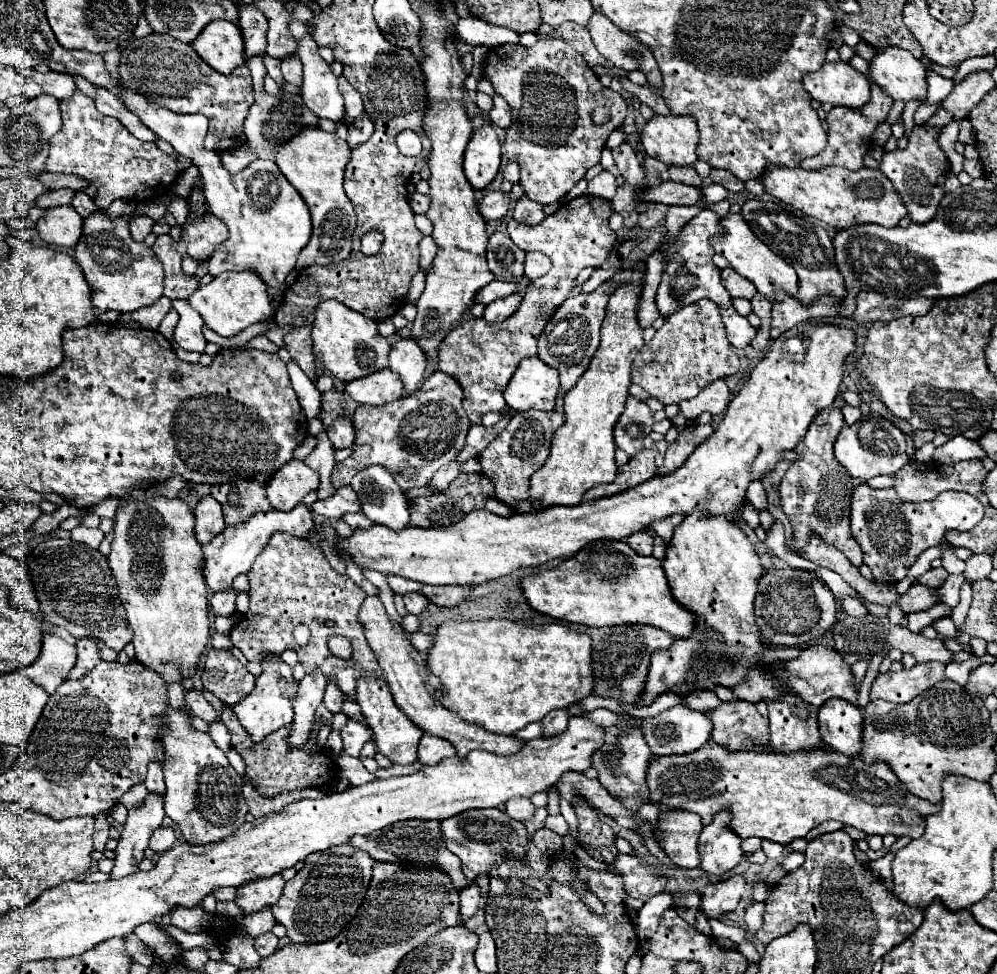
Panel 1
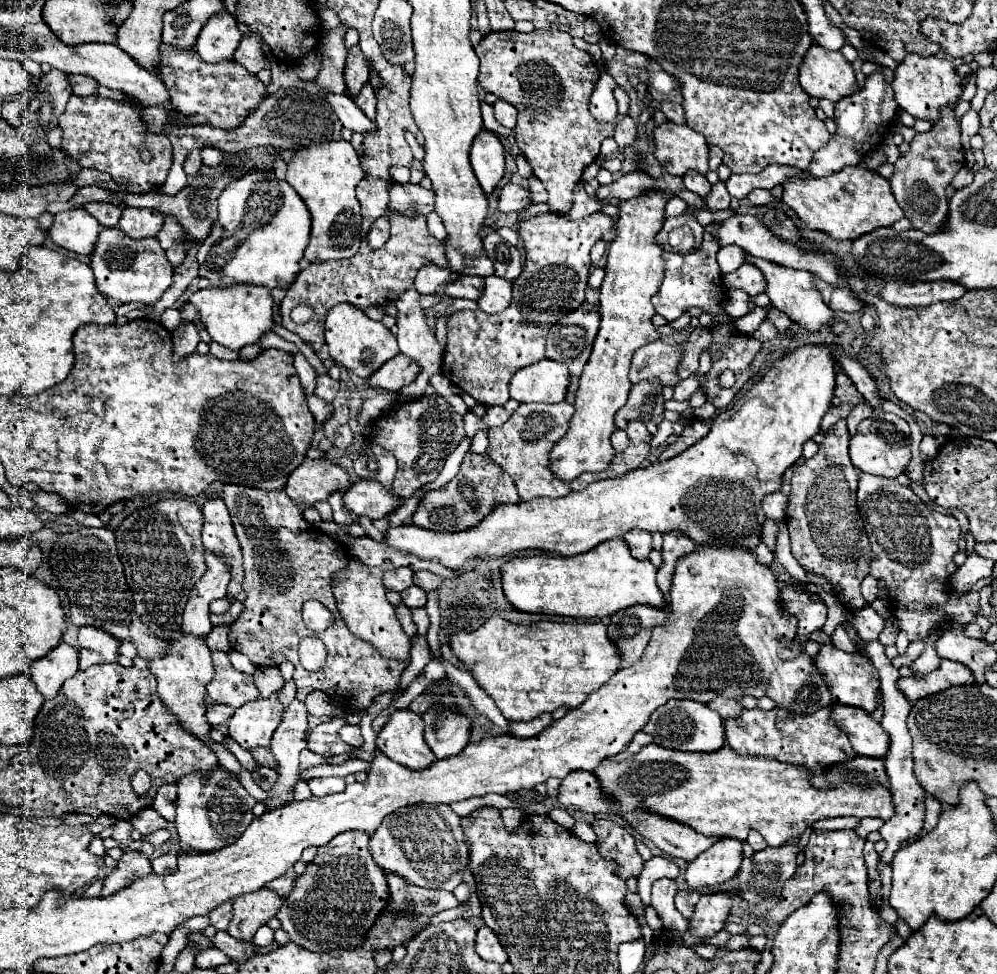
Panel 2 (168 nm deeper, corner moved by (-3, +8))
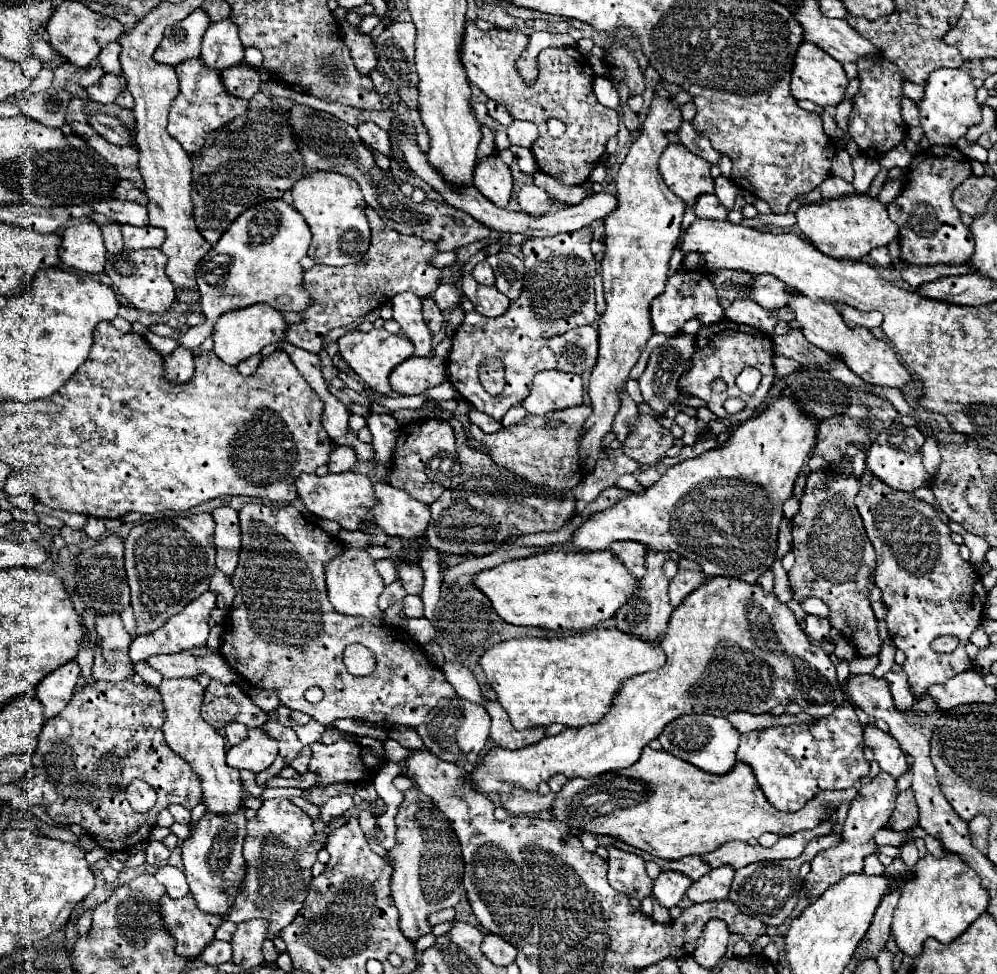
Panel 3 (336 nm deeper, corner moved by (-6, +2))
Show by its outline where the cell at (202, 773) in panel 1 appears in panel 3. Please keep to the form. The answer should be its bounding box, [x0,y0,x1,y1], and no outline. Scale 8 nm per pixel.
[182,805,246,915]

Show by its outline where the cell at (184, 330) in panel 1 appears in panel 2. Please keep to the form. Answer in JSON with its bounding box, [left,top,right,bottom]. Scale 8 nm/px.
[173,321,201,359]

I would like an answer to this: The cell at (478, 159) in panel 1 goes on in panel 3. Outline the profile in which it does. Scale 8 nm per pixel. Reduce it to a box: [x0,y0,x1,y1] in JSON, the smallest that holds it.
[474,155,512,207]

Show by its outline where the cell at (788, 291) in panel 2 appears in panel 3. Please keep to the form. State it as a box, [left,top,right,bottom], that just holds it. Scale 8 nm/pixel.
[788,293,912,389]

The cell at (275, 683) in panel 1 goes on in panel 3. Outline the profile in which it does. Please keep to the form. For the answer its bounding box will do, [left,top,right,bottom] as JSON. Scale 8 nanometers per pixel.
[226,729,278,773]

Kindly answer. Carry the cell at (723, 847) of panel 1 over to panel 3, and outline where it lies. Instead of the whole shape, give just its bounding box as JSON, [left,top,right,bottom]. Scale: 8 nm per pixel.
[686,867,734,903]

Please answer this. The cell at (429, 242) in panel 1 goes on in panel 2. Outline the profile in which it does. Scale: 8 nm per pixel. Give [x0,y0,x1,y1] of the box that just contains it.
[414,265,449,293]

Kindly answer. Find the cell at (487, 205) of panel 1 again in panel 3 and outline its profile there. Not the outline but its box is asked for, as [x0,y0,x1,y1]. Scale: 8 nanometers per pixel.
[518,185,554,215]

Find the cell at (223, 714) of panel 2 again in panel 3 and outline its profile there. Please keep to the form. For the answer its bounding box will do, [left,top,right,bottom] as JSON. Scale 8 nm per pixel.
[224,723,248,747]

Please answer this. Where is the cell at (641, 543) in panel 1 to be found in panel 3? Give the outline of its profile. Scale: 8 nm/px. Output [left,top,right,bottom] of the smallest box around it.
[610,541,646,579]

